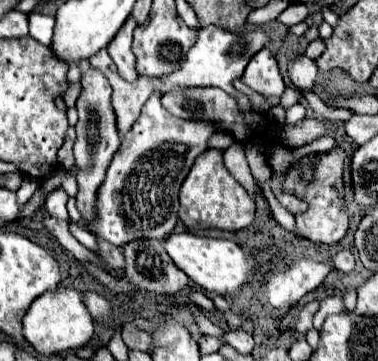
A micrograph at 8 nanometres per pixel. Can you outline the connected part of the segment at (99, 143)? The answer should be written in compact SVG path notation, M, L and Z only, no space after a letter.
M82 59L78 63L80 71L82 71L82 77L80 77L80 85L82 85L82 91L80 91L80 97L76 101L76 109L78 109L78 123L76 123L76 133L78 133L78 139L76 139L76 145L74 145L74 159L76 159L76 165L80 165L80 181L78 181L78 187L80 187L80 193L78 193L78 209L80 213L84 215L84 221L86 225L92 223L92 203L96 199L96 189L102 185L104 181L104 175L106 175L106 169L112 161L112 155L118 151L120 147L120 133L118 133L118 127L116 127L116 115L114 115L114 109L110 105L110 97L112 97L112 87L106 79L106 75L92 67L88 59Z

